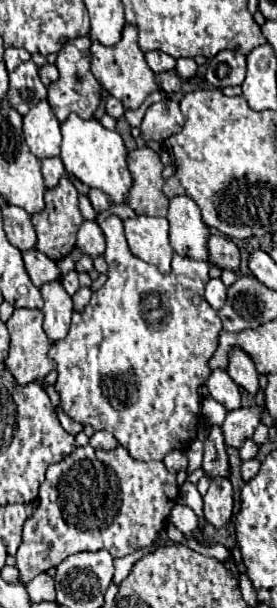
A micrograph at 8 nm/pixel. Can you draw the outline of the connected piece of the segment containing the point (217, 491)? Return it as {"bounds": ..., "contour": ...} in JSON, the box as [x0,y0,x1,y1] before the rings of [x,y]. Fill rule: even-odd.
{"bounds":[205,477,233,527],"contour":[[[213,477],[205,501],[205,519],[213,527],[225,527],[233,511],[233,487],[227,477]]]}

